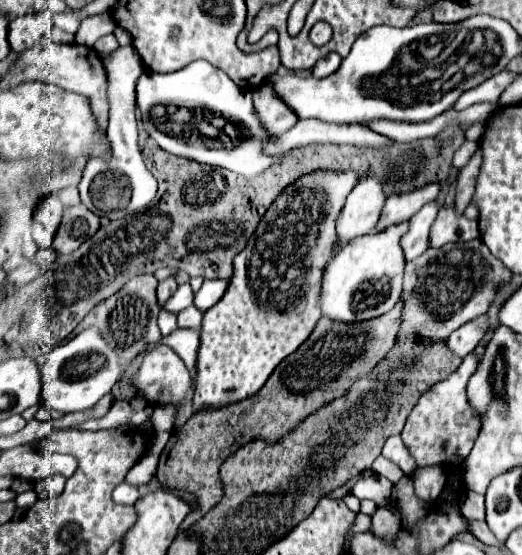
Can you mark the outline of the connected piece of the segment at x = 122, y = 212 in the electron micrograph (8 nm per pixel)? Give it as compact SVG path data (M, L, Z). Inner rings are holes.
M132 47L116 49L110 59L104 61L108 75L108 99L110 99L110 125L108 125L108 145L110 159L90 157L84 167L82 181L78 185L82 205L86 205L94 215L106 217L108 221L122 219L130 213L140 213L156 195L156 179L146 169L136 131L136 79L142 75L144 65L140 55Z

